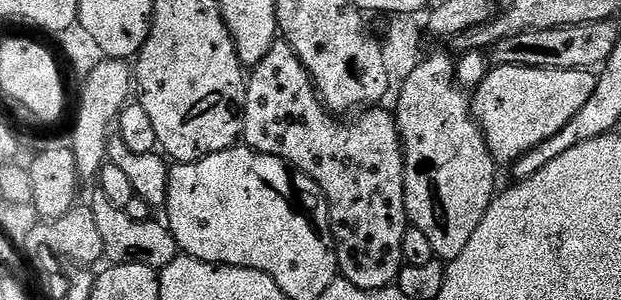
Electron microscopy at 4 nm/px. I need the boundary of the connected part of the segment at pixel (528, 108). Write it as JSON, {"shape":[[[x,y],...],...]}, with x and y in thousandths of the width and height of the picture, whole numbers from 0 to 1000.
{"shape":[[[795,220],[781,247],[781,267],[760,307],[762,390],[781,447],[795,533],[807,550],[824,547],[862,483],[894,457],[958,310],[961,250],[953,233],[895,237],[879,223]]]}

